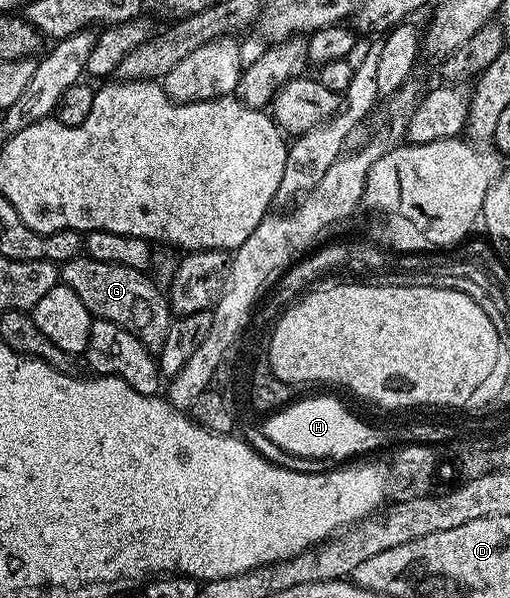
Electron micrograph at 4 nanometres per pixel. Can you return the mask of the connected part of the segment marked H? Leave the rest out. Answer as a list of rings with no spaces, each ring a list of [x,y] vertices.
[[[332,395],[305,397],[278,409],[265,417],[260,424],[263,435],[271,443],[291,455],[306,456],[309,459],[335,459],[338,463],[349,463],[361,459],[364,453],[383,445],[383,439],[357,413],[342,409]]]

